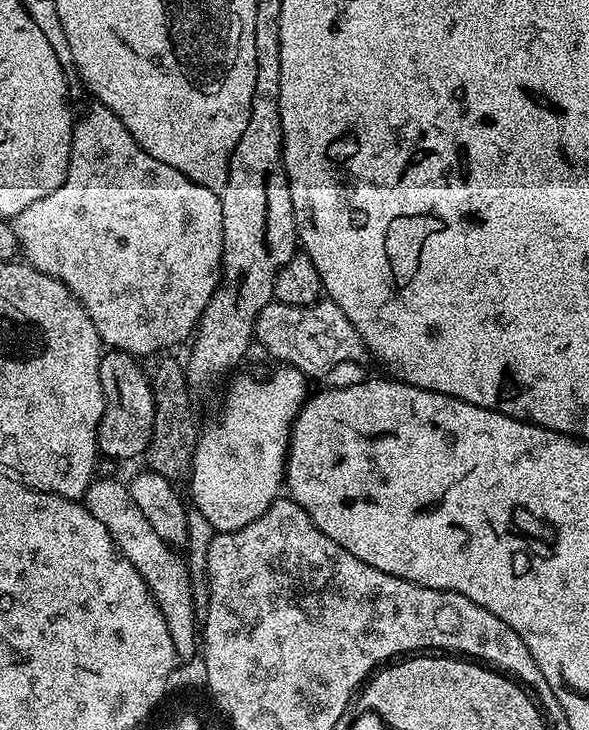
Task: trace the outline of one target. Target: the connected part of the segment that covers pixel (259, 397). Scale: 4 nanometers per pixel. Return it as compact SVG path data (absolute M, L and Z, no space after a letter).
M287 366L277 369L265 380L238 377L224 392L220 417L197 435L190 473L191 503L217 532L250 526L254 518L266 514L285 487L288 438L310 389L303 372Z

